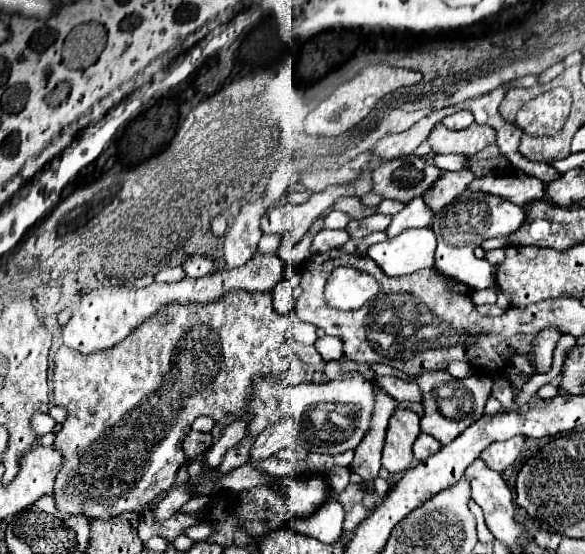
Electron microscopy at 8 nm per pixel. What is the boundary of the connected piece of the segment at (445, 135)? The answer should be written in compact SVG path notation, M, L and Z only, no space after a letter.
M437 124L427 142L431 144L433 152L437 152L435 148L439 148L443 154L455 152L455 154L465 154L465 156L473 156L477 152L481 152L485 146L493 144L497 138L497 130L491 126L479 126L479 124L471 124L465 130L453 132L449 128L445 128L443 124Z

